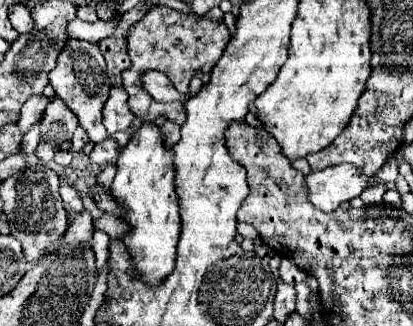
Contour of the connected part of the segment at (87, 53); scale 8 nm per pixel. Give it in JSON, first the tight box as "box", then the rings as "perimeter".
{"box":[49,37,111,143],"perimeter":[[[69,37],[69,43],[65,43],[65,49],[57,57],[55,69],[49,73],[49,83],[53,85],[57,97],[61,97],[69,105],[69,109],[77,115],[79,125],[89,133],[89,139],[93,143],[101,143],[103,139],[107,139],[101,107],[105,105],[111,87],[105,69],[107,65],[97,45]]]}

